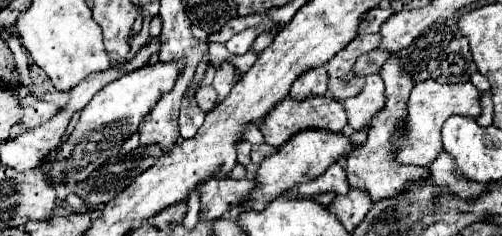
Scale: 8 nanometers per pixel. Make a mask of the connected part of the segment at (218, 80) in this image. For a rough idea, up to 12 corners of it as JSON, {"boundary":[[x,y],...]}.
{"boundary":[[224,61],[215,73],[217,105],[229,94],[236,68]]}

